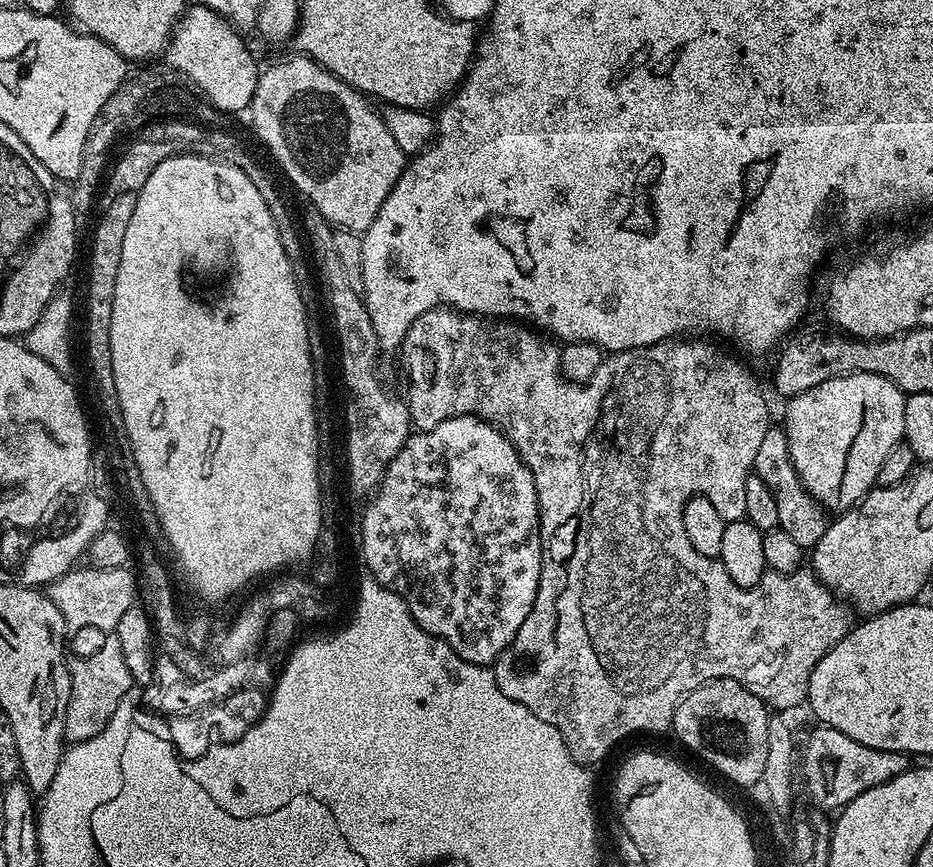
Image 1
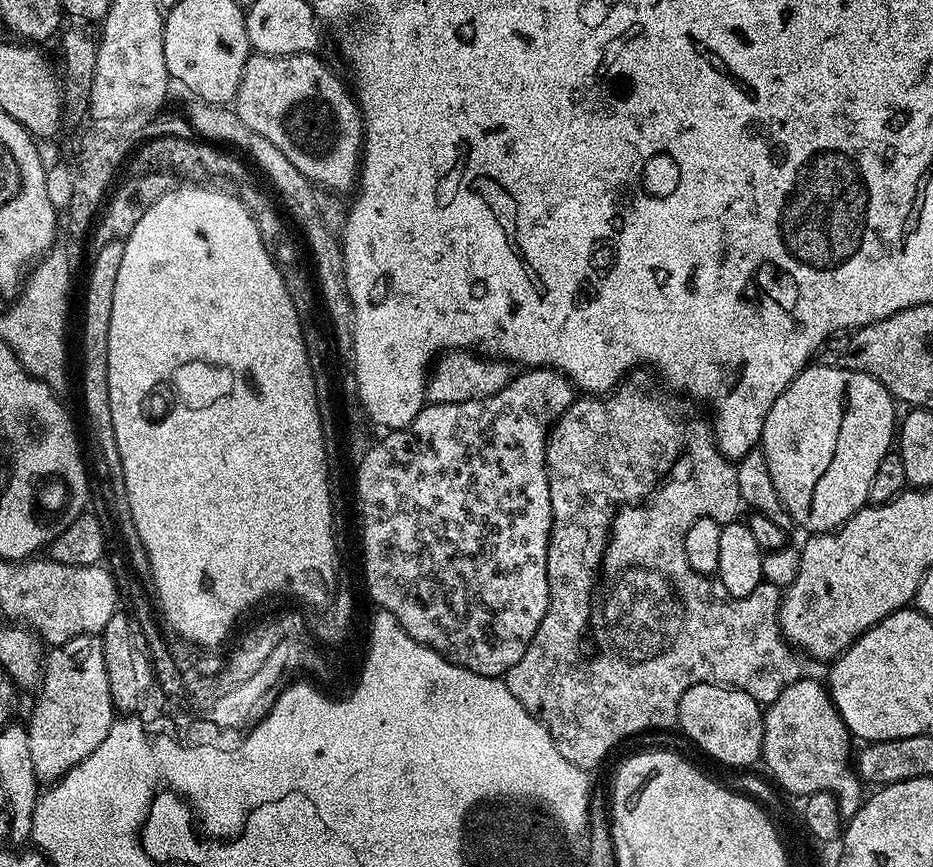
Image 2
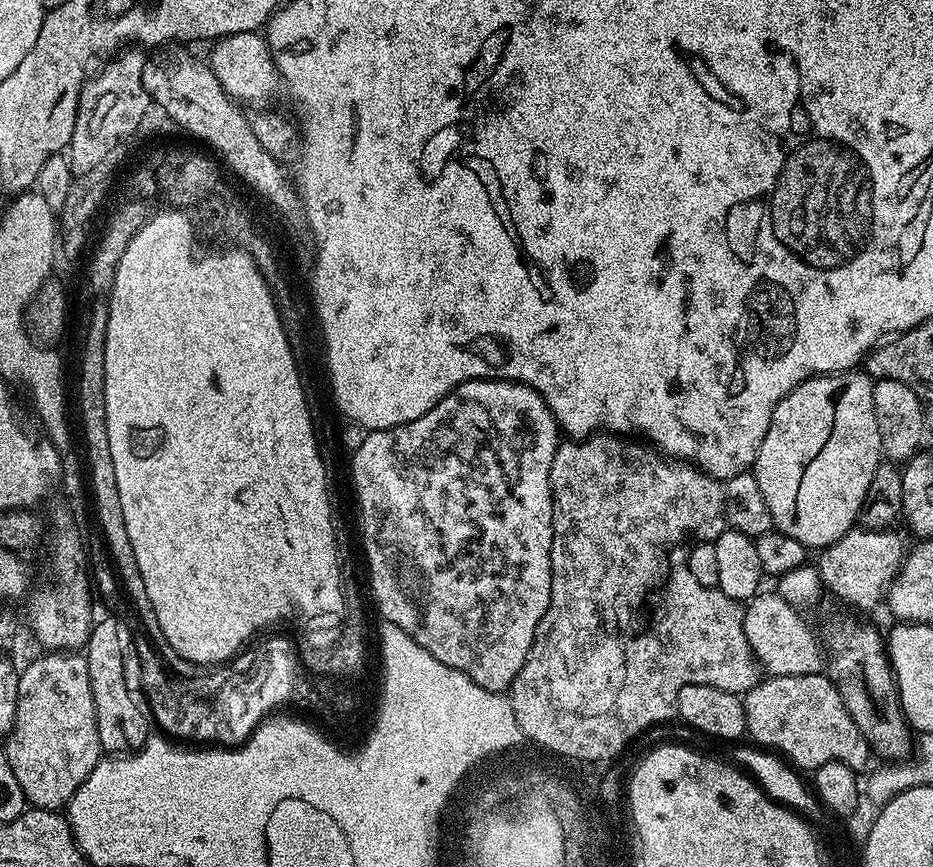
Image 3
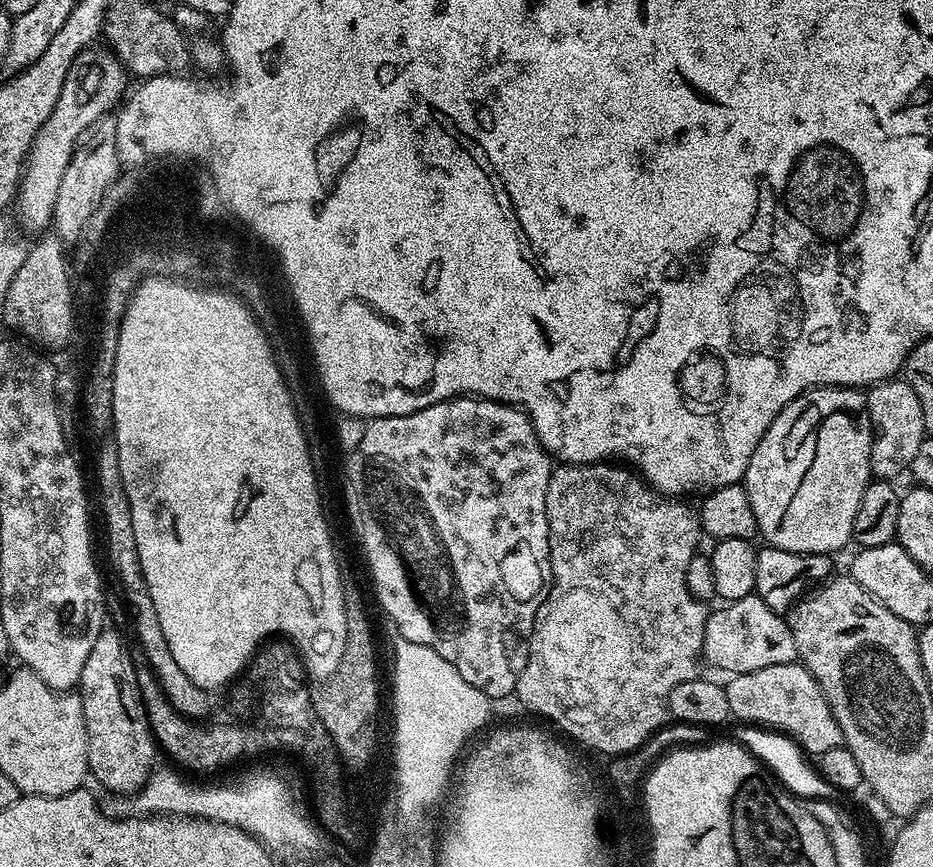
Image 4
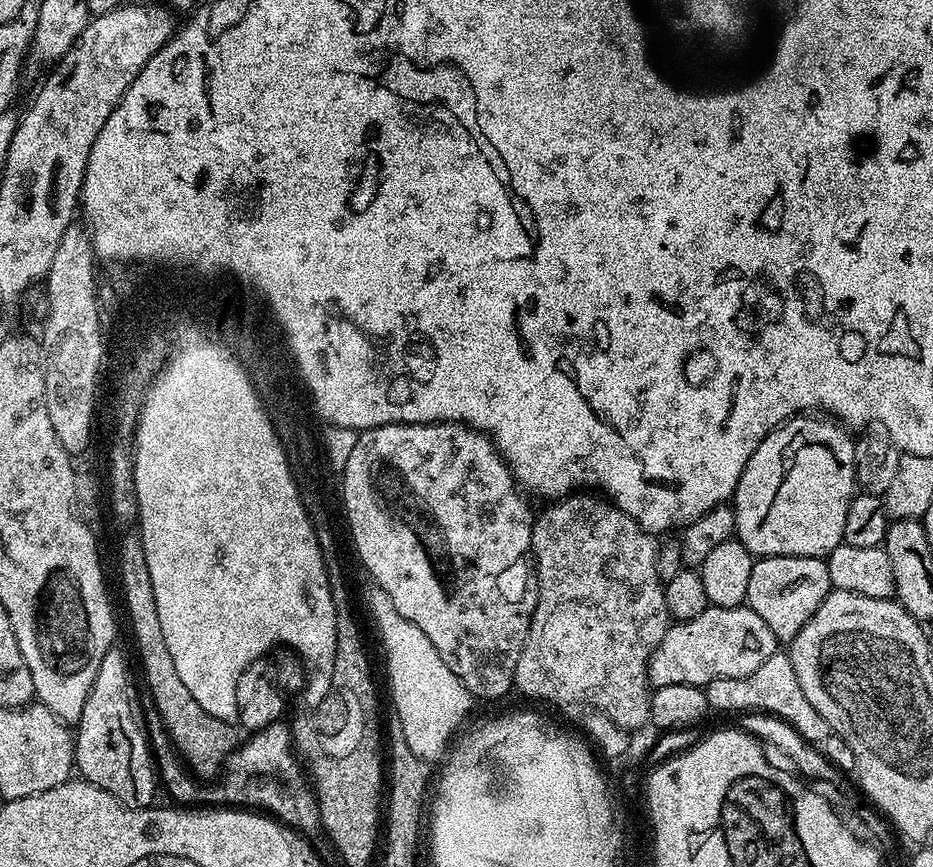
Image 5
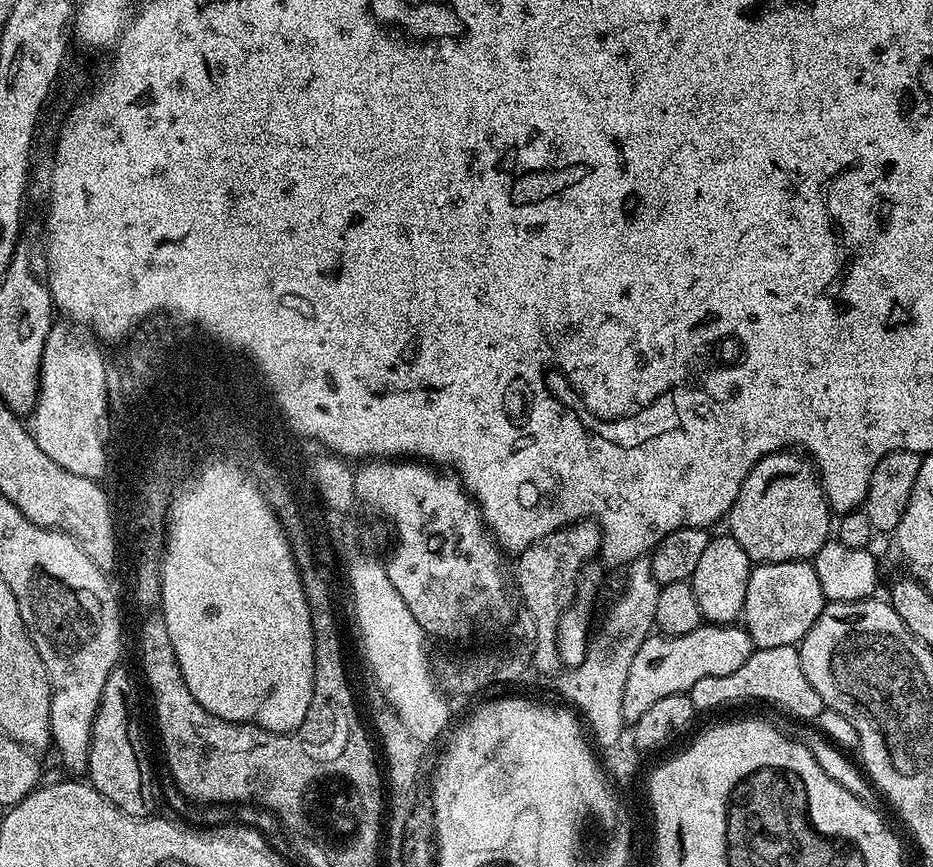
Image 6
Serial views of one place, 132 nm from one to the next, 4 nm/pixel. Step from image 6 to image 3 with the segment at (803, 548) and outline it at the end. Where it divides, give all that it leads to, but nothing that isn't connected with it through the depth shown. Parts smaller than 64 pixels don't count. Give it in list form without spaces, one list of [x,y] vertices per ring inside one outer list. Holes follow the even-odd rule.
[[[864,370],[811,376],[778,402],[766,438],[762,438],[754,475],[762,498],[766,498],[766,506],[770,506],[775,531],[798,538],[810,550],[829,548],[852,531],[859,521],[862,498],[870,490],[874,470],[882,463],[883,446],[874,416],[873,383],[873,377]]]

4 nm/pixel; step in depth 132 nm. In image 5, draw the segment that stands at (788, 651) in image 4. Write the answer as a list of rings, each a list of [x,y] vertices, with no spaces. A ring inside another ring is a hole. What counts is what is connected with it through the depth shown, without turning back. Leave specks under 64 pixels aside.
[[[710,606],[698,618],[673,623],[658,642],[658,650],[648,663],[648,683],[653,689],[689,684],[704,688],[722,678],[742,678],[754,674],[766,658],[777,655],[778,641],[774,630],[747,606],[717,608]]]

